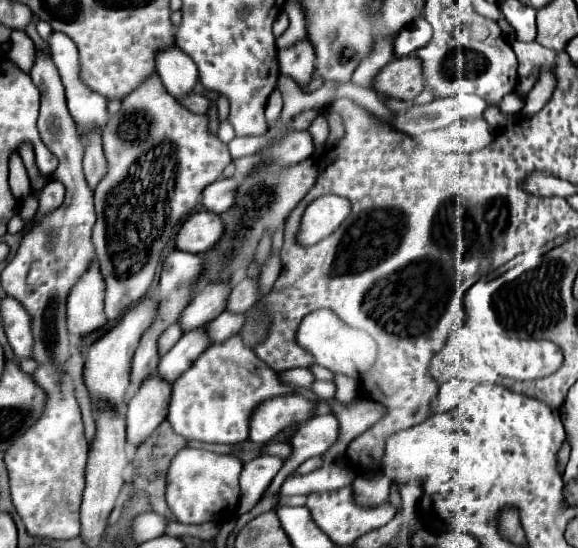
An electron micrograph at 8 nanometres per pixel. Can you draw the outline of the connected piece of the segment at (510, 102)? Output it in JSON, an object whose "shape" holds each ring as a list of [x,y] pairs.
{"shape":[[[509,93],[497,107],[501,113],[513,113],[513,111],[519,111],[523,107],[523,103],[519,101],[519,97],[515,93]]]}

